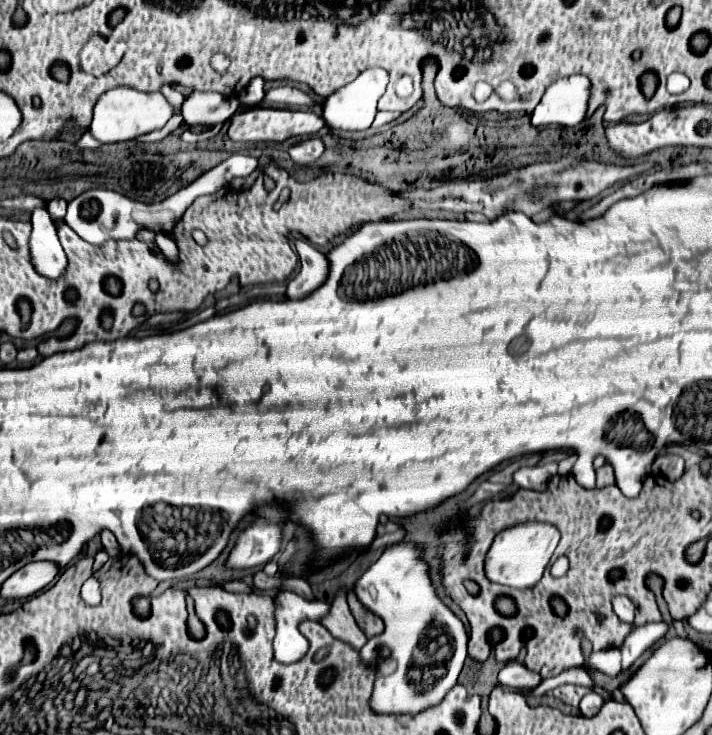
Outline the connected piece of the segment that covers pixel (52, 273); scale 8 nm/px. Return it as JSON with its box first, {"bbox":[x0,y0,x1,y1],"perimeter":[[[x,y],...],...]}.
{"bbox":[30,208,67,278],"perimeter":[[[46,208],[32,212],[30,254],[36,270],[48,278],[58,278],[67,266],[67,257],[58,238],[56,224]]]}

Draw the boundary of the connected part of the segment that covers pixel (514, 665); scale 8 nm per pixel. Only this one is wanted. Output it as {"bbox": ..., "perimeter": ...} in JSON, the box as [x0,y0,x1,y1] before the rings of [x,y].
{"bbox":[497,662,542,690],"perimeter":[[[508,662],[500,670],[497,679],[500,685],[514,688],[514,690],[532,690],[542,682],[540,676],[534,676],[534,672],[520,662]]]}

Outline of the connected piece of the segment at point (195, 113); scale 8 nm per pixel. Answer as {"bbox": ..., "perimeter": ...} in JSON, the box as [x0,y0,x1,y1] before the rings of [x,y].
{"bbox":[180,90,240,126],"perimeter":[[[196,90],[184,98],[180,106],[180,114],[182,114],[184,124],[188,126],[194,126],[194,124],[214,126],[214,124],[222,124],[228,118],[232,118],[238,108],[240,108],[240,102],[236,98],[226,100],[218,92]]]}

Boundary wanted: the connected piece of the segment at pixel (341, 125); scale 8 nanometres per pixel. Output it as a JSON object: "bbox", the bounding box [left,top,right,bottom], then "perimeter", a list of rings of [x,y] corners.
{"bbox":[322,68,388,130],"perimeter":[[[368,68],[354,82],[332,92],[322,104],[322,118],[324,118],[326,126],[338,128],[338,130],[366,130],[366,128],[370,128],[370,124],[378,112],[376,110],[378,98],[384,94],[386,84],[388,84],[388,72],[386,70]]]}

